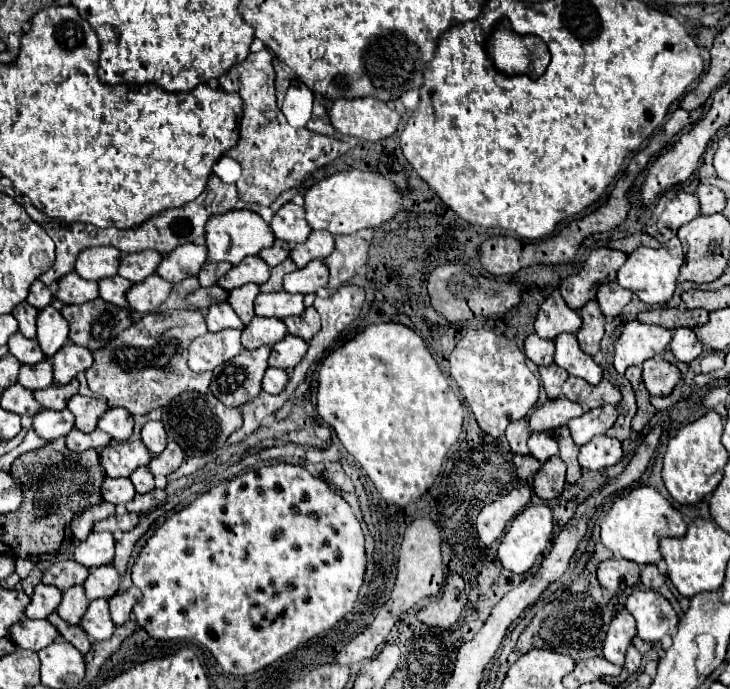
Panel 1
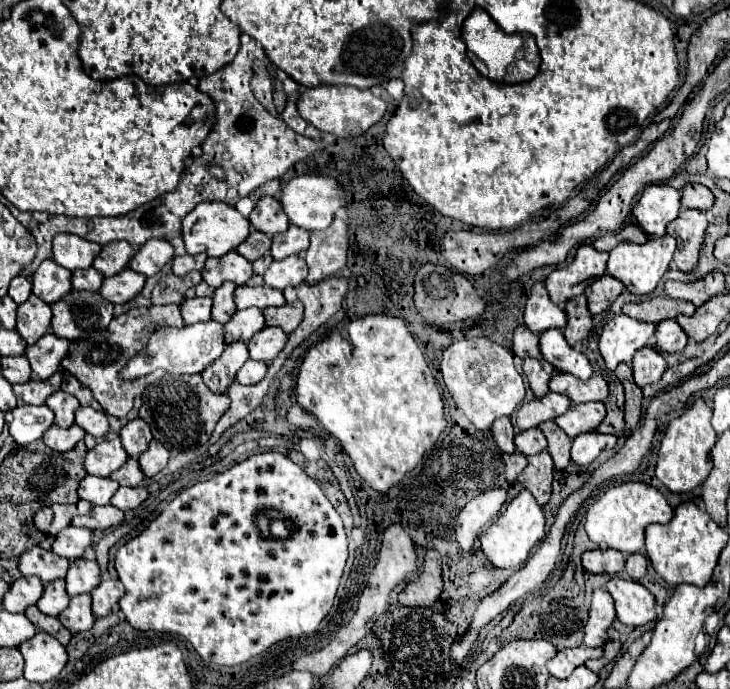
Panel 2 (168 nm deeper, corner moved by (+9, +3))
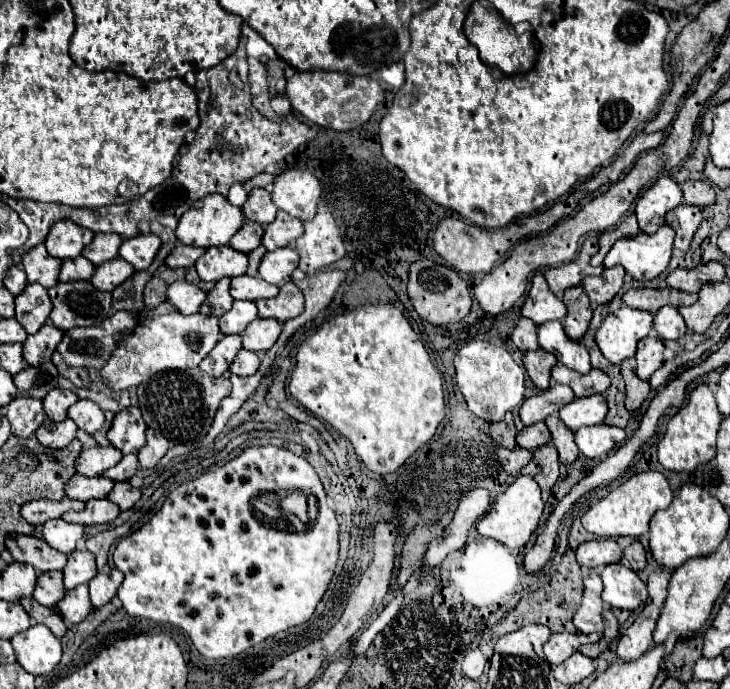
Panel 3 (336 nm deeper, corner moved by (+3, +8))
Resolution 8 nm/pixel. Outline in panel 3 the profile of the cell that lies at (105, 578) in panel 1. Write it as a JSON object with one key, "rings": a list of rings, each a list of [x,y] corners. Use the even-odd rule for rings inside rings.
{"rings":[[[75,550],[67,556],[67,564],[63,568],[63,584],[67,590],[77,584],[89,584],[89,580],[97,574],[97,566],[93,554],[89,550]]]}

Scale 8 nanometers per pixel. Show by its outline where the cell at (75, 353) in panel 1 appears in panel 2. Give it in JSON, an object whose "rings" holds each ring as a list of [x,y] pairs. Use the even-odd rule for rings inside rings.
{"rings":[[[45,333],[37,343],[29,345],[25,349],[25,355],[29,359],[29,365],[33,369],[33,375],[37,379],[47,379],[51,373],[59,371],[63,355],[67,355],[69,341],[55,337],[55,333]]]}

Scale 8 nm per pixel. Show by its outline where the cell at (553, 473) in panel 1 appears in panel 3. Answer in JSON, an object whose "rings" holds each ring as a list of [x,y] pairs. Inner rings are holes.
{"rings":[[[545,444],[545,446],[537,448],[533,452],[531,462],[521,470],[521,474],[531,476],[539,484],[541,494],[543,494],[543,500],[547,500],[553,484],[559,478],[559,458],[557,458],[555,446]]]}

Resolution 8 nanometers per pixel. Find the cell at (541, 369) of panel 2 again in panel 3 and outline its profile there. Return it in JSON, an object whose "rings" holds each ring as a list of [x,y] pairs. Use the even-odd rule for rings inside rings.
{"rings":[[[543,348],[525,352],[523,364],[525,364],[525,370],[527,370],[531,382],[537,388],[547,390],[551,386],[551,368],[557,364],[557,358],[551,352],[545,352]]]}

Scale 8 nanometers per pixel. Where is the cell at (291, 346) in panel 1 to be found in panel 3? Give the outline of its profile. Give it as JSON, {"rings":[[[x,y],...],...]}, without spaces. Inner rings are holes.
{"rings":[[[273,318],[253,320],[243,332],[243,348],[253,350],[253,352],[269,350],[277,342],[281,328],[283,328],[283,324]]]}

